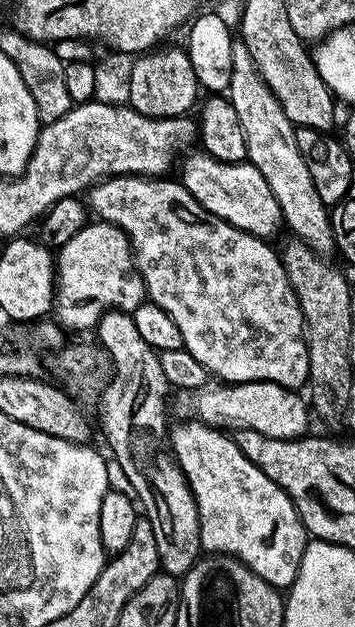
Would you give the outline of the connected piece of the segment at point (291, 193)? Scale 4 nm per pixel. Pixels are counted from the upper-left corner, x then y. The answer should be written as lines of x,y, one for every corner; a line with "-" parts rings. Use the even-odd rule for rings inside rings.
242,41
232,45
232,76
226,89
226,97
234,105
234,113
238,113
238,121
242,121
242,133
246,137
248,150
247,162
253,163
266,177
266,185
274,193
280,211
284,215
284,223
293,231
295,238
309,243
314,250
321,253
331,252
334,247
332,237
332,217
329,204
318,197
318,189
314,189
314,180
310,177
310,169
306,169
306,161
302,161
302,153
298,153
296,127
282,113
282,105
270,93
264,78
258,69
246,45

